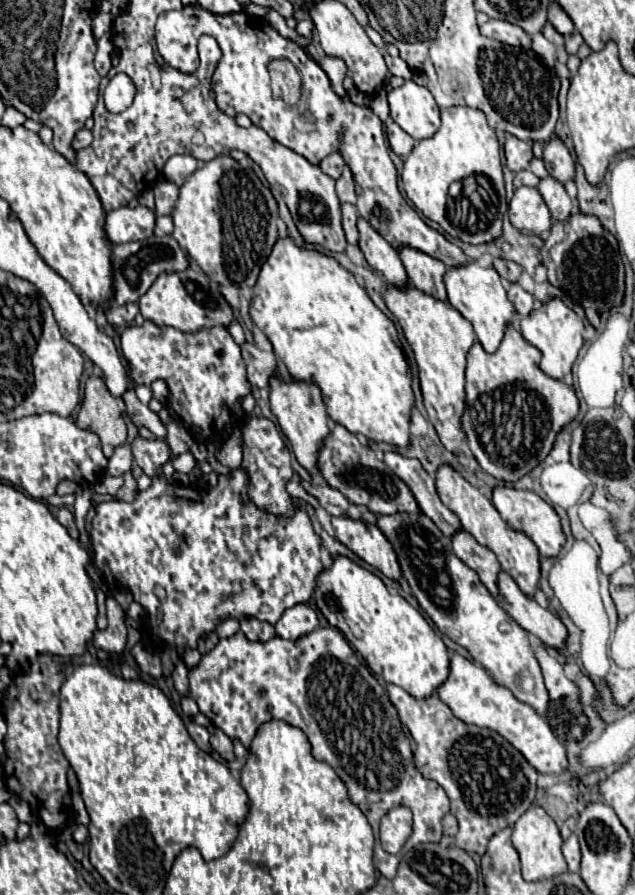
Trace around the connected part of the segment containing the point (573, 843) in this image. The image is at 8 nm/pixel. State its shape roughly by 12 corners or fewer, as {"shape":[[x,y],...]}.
{"shape":[[575,833],[563,841],[571,871],[579,871],[581,851]]}

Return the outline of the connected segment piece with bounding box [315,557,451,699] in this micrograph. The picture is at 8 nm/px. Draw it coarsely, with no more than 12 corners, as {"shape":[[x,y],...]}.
{"shape":[[347,557],[317,579],[319,611],[385,683],[429,699],[441,637]]}

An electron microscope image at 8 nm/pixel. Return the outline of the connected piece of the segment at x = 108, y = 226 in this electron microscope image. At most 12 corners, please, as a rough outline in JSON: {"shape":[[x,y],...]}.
{"shape":[[121,207],[105,217],[107,239],[143,241],[155,231],[155,211]]}

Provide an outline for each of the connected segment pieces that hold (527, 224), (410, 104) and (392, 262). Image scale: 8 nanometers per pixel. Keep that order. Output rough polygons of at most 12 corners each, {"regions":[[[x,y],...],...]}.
{"regions":[[[519,187],[509,219],[519,231],[541,235],[551,227],[549,209],[533,187]],[[405,81],[389,93],[393,121],[423,141],[441,127],[427,87]],[[359,219],[359,247],[373,271],[397,289],[409,285],[399,253]]]}

